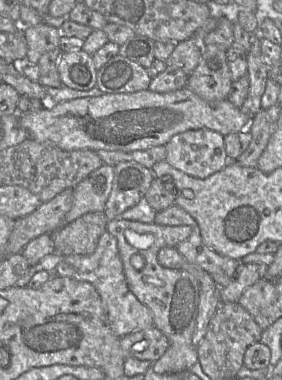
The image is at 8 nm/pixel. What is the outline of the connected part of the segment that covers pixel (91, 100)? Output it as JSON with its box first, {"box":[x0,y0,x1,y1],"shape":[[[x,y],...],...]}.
{"box":[18,87,252,152],"shape":[[[187,87],[167,93],[147,89],[125,94],[102,94],[58,104],[48,103],[37,112],[18,114],[20,126],[35,141],[53,143],[66,151],[123,152],[166,145],[174,135],[188,130],[209,129],[226,136],[246,130],[252,118],[228,99],[208,102]]]}

